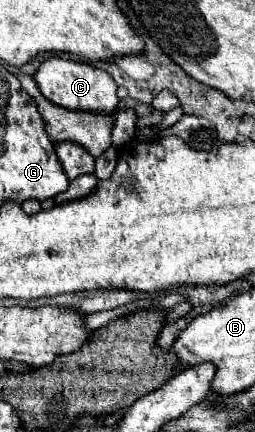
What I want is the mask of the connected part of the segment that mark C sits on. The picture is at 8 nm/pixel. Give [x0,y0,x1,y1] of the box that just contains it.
[34,57,118,113]

